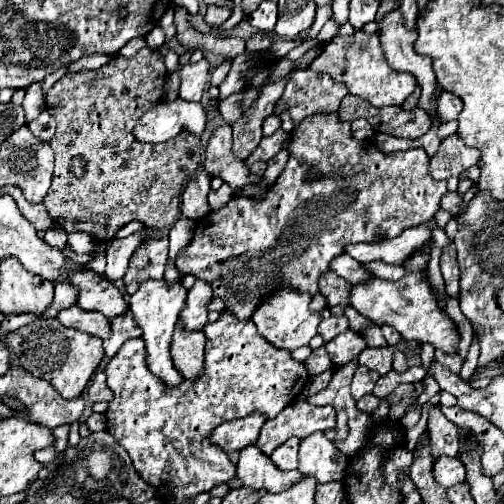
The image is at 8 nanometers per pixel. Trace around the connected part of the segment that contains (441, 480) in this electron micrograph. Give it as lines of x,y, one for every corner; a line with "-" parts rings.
450,456
434,458
432,474
436,478
436,484
442,486
442,488
450,488
450,486
466,480
464,464
458,458
450,458

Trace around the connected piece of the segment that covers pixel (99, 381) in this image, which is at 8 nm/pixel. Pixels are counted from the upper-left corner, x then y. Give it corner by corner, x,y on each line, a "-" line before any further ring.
96,372
94,380
88,388
88,396
90,396
92,402
100,402
100,400
110,402
112,400
112,390
106,384
106,372

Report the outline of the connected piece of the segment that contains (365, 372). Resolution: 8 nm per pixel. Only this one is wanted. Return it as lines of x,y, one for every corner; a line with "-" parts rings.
358,366
356,374
354,374
354,378
352,378
352,384
350,384
352,398
354,398
354,400
358,400
358,398
362,398
364,394
372,392
372,388
374,388
374,384
376,384
376,380
378,380
378,378
380,378
380,374
378,374
378,372
368,370
366,366

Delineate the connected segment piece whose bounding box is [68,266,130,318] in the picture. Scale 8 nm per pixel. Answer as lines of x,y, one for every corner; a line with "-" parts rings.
76,268
70,270
70,282
78,288
78,306
84,310
102,312
106,318
128,314
128,304
124,294
106,278
94,272
82,272

